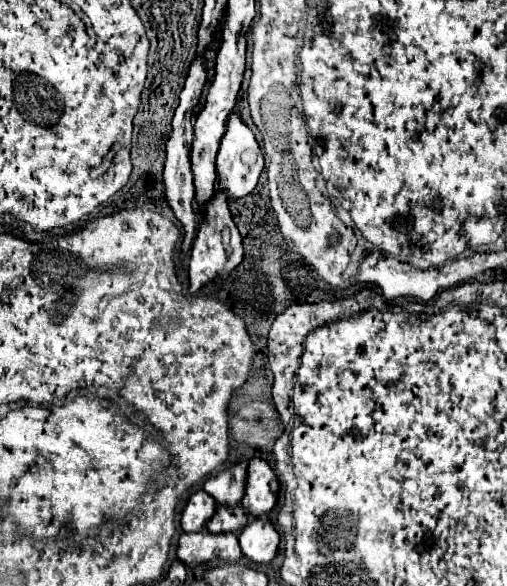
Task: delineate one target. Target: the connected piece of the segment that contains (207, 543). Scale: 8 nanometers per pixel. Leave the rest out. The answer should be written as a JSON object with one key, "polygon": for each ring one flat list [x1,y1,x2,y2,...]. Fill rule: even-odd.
{"polygon":[[203,530,201,534,181,534,179,546,177,546,179,560,189,568,197,568,201,564,213,562,213,560,231,560,237,562,243,558,239,540,235,534,209,534]]}

